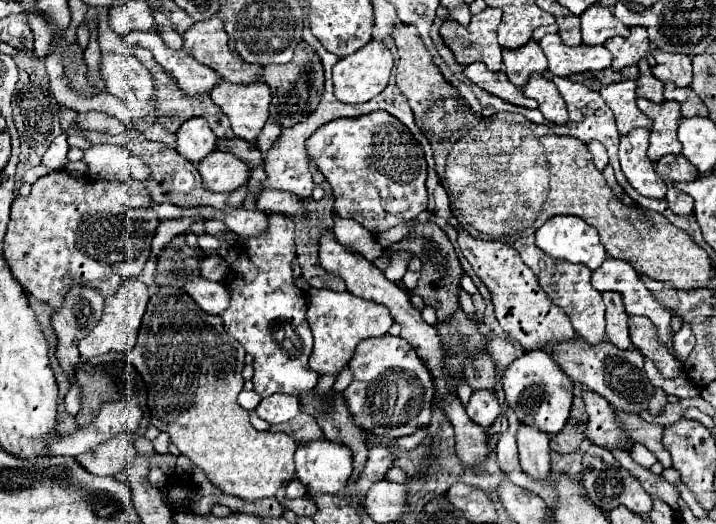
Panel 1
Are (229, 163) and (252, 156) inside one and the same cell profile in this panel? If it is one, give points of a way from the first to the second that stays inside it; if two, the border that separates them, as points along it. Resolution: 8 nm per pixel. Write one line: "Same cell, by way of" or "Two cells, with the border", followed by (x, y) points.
Two cells, with the border (219, 149), (221, 149), (221, 151), (233, 152), (234, 154), (236, 154), (236, 156), (239, 156), (245, 163), (247, 163), (247, 165), (251, 169)

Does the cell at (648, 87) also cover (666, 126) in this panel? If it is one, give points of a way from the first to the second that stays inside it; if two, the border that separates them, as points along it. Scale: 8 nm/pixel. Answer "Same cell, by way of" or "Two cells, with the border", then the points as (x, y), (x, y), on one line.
Two cells, with the border (637, 97), (648, 98), (648, 100), (651, 100), (656, 104), (665, 102), (665, 100)

